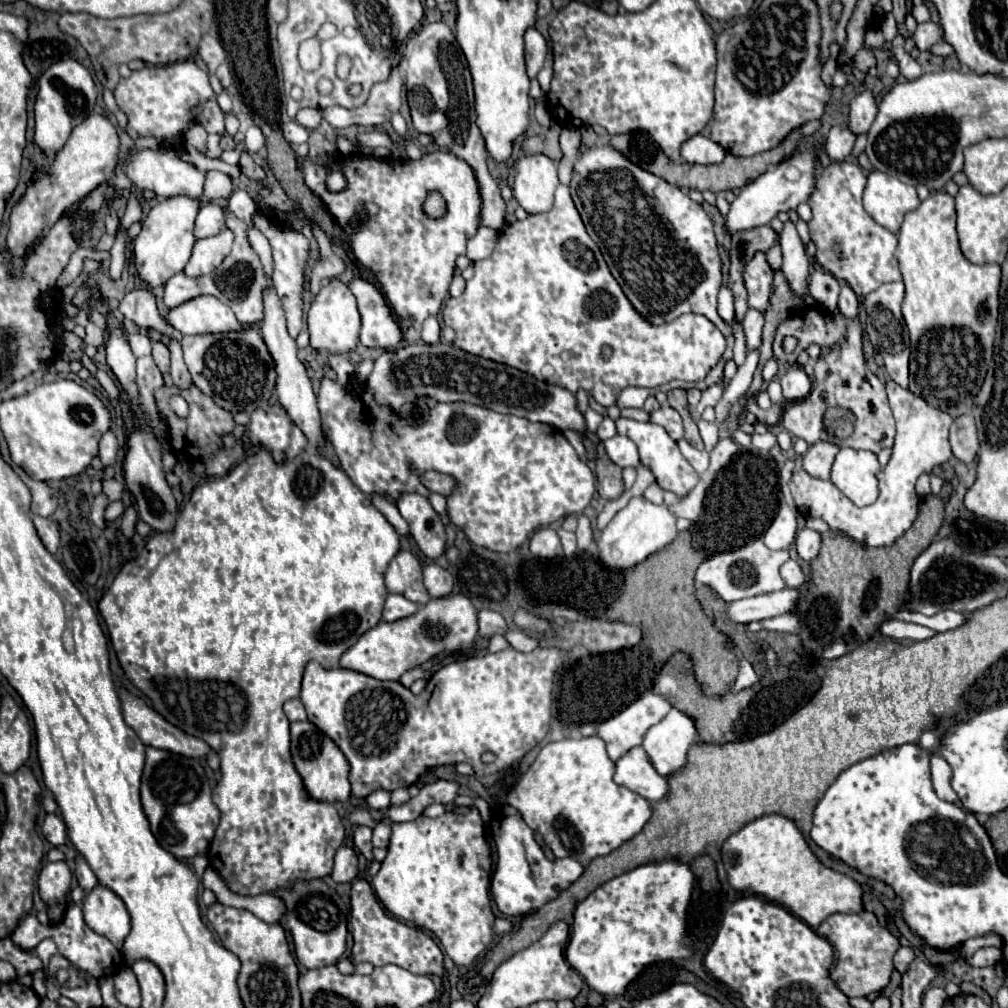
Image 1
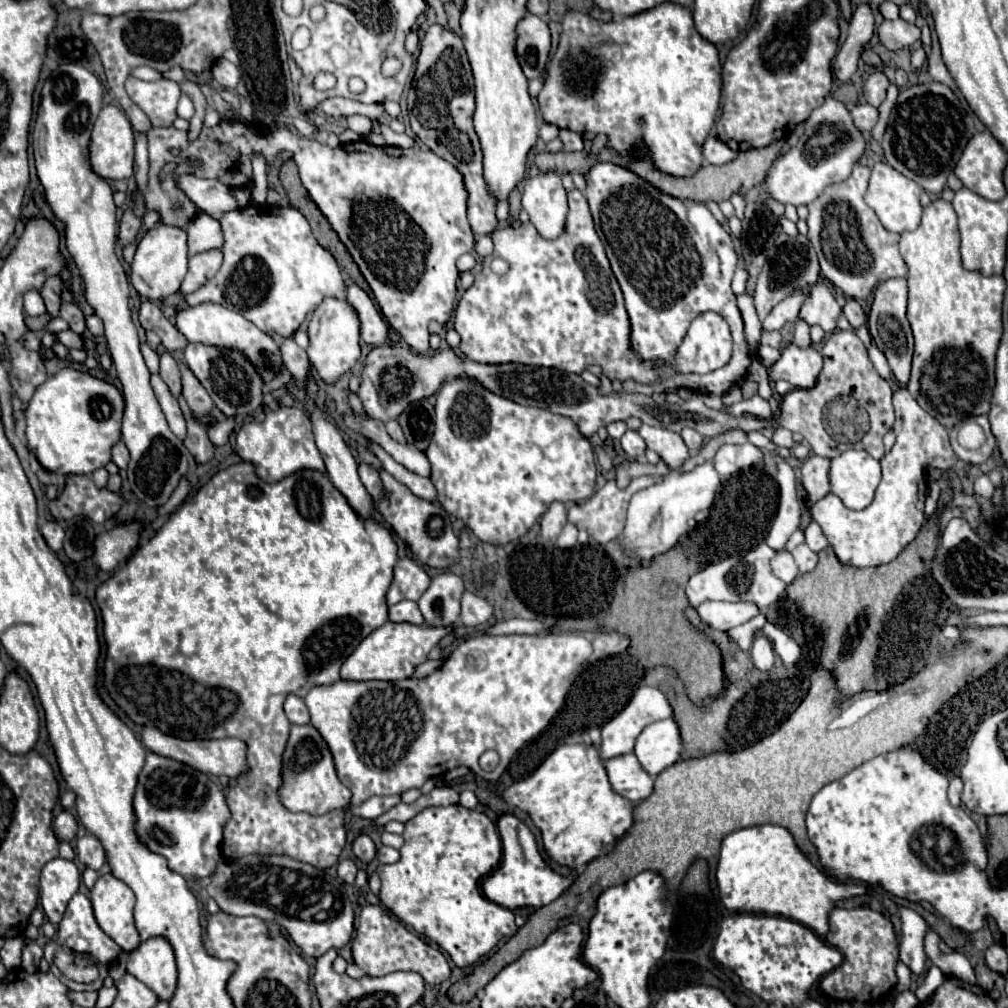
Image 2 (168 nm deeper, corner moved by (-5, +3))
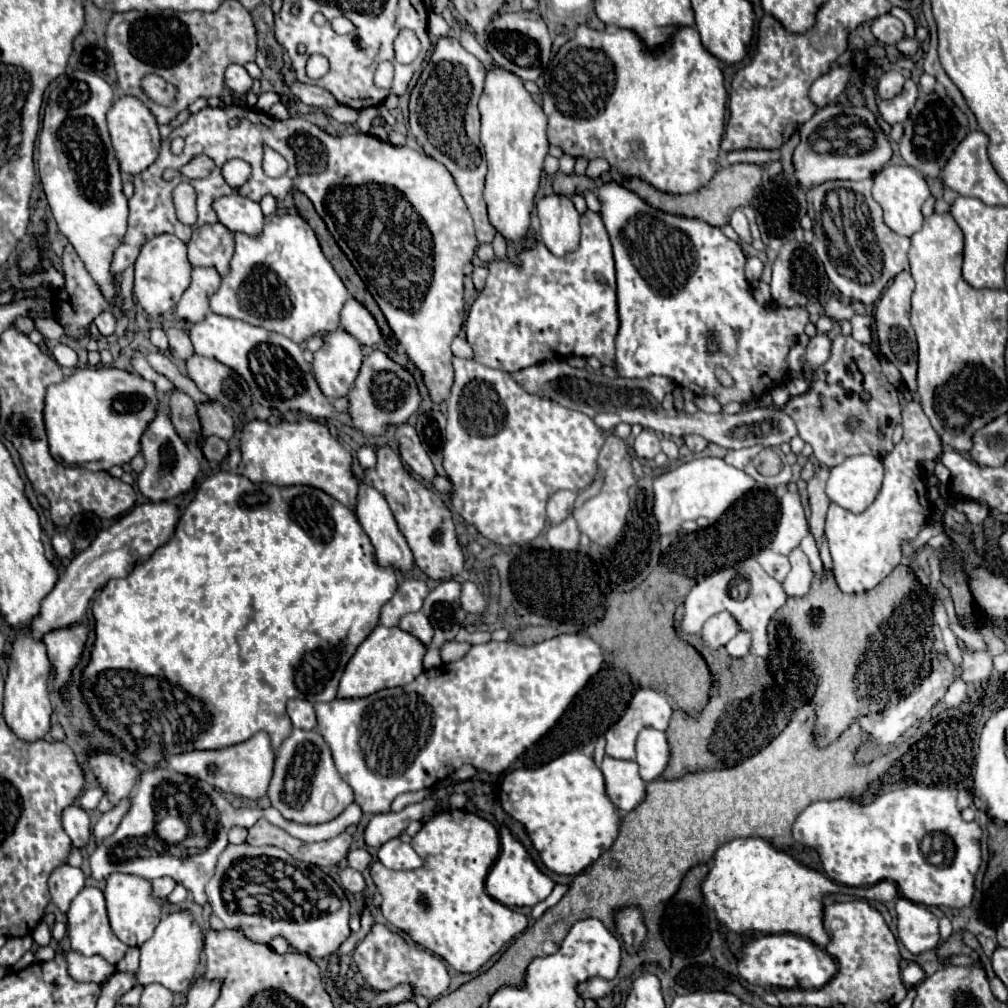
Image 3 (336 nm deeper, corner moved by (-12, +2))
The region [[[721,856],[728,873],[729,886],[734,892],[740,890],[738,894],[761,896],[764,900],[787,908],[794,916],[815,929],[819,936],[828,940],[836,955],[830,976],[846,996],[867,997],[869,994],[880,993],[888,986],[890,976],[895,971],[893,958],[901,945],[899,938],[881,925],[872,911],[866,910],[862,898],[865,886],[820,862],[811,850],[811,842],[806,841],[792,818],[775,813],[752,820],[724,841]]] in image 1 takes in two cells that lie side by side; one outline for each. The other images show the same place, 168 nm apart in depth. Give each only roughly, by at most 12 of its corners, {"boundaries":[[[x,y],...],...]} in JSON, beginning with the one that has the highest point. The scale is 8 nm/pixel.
{"boundaries":[[[768,814],[724,841],[734,892],[812,929],[861,914],[865,886]],[[872,911],[831,914],[815,928],[836,957],[846,996],[888,986],[899,938]]]}

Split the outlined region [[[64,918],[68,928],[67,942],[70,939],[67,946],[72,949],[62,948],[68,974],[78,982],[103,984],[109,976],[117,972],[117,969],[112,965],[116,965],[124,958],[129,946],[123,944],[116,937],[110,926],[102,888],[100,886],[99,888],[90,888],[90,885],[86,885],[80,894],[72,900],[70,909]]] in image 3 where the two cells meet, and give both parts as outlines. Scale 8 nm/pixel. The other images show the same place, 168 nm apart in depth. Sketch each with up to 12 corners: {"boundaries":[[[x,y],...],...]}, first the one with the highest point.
{"boundaries":[[[86,885],[64,915],[67,946],[116,965],[129,946],[110,926],[104,893]],[[67,947],[68,974],[78,982],[101,985],[117,969],[101,956]]]}

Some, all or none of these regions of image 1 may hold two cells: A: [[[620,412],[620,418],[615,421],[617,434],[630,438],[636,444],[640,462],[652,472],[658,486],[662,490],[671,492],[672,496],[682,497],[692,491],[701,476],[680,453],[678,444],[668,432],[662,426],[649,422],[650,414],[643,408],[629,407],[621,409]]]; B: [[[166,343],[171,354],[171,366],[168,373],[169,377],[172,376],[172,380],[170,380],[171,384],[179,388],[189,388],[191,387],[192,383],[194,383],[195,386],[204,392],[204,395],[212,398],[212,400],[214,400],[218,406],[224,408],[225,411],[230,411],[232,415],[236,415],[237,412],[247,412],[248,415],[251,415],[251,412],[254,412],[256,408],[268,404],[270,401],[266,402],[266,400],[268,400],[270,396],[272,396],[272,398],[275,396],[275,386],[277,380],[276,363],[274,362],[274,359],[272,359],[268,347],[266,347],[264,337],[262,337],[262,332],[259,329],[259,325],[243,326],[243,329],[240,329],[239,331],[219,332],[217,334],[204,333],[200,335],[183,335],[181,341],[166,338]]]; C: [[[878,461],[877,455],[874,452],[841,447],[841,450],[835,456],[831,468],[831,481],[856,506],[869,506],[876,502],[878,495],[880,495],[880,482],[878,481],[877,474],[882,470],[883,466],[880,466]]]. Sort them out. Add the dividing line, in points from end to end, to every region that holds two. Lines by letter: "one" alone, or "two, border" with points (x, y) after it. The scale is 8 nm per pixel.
A: two, border (621, 417), (635, 419), (648, 421)
B: two, border (181, 341), (182, 357), (192, 382)
C: one

